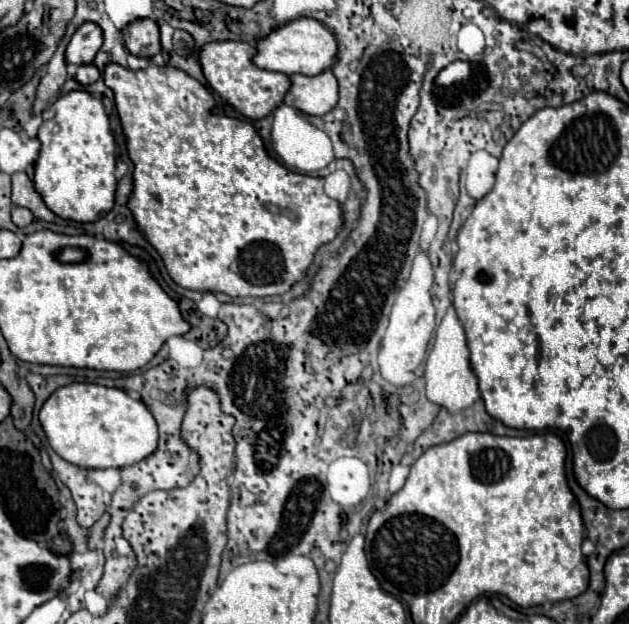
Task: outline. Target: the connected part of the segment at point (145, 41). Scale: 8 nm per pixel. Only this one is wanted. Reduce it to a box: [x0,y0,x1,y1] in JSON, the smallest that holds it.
[122,18,160,58]

